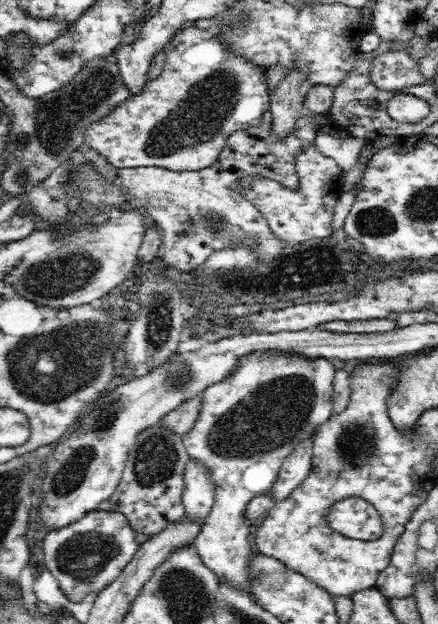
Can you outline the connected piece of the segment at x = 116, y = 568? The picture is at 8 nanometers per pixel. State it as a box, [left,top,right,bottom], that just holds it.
[43,509,140,603]

